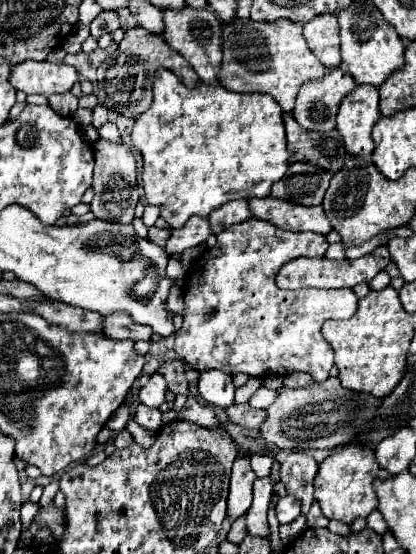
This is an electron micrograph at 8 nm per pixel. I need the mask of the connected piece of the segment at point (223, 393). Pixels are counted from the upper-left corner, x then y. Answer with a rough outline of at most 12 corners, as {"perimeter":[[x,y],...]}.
{"perimeter":[[200,372],[200,396],[220,408],[234,404],[232,376]]}

